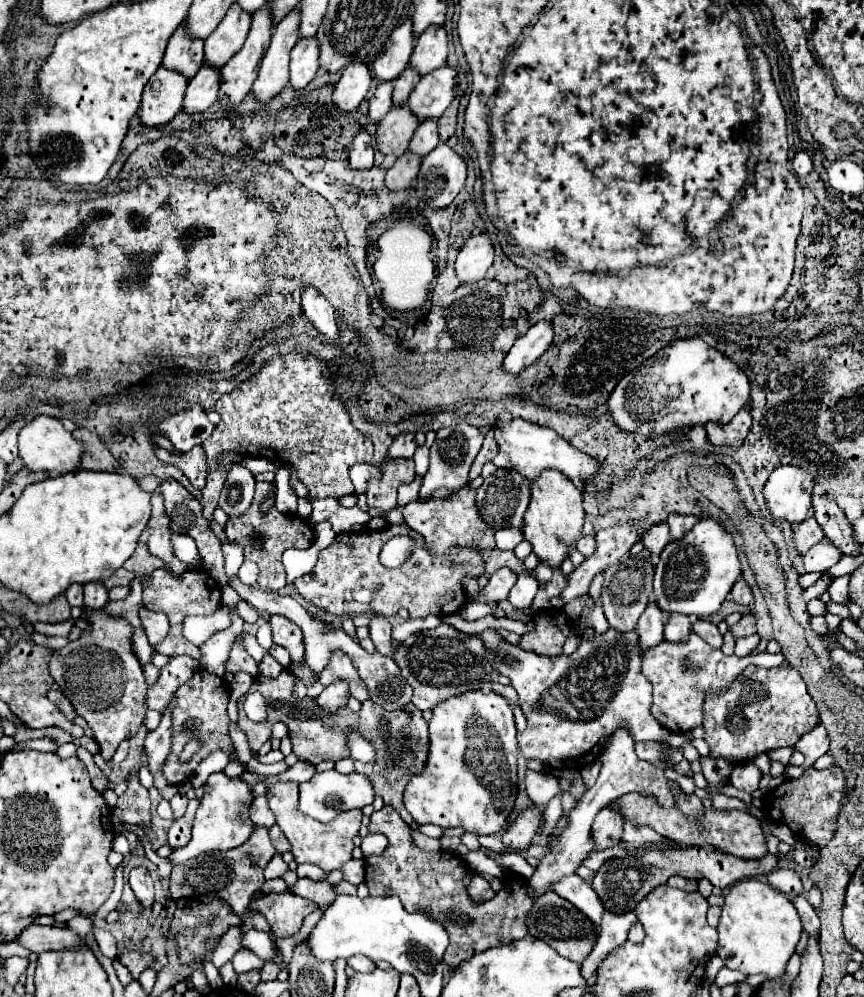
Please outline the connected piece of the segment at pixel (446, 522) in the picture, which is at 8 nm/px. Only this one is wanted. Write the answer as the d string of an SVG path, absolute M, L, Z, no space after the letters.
M463 487L451 501L445 501L445 499L411 501L401 511L403 511L405 523L413 531L421 533L427 539L427 549L431 549L433 553L447 553L447 549L453 549L453 545L459 545L459 547L477 547L483 553L485 573L487 575L495 573L495 569L501 569L501 567L509 567L517 575L525 573L523 561L519 561L513 551L499 551L495 547L495 541L493 541L493 533L495 531L489 525L485 525L483 519L479 517L479 513L477 513L477 507L475 507L475 489Z

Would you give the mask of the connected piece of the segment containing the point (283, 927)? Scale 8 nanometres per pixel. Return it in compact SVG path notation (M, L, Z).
M285 891L279 895L263 895L261 899L251 903L251 909L257 909L267 917L267 923L277 937L291 937L299 931L305 915L313 913L317 905L309 899L295 895L293 891Z

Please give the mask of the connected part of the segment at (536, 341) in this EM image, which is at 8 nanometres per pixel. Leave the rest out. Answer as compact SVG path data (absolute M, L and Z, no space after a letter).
M539 321L537 325L529 327L529 331L517 339L503 361L503 371L511 375L519 375L527 369L535 359L539 359L553 341L553 329L549 321Z

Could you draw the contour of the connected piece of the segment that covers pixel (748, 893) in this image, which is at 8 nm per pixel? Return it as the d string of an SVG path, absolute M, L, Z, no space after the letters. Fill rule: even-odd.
M745 879L729 889L717 931L717 955L723 959L725 967L741 973L763 973L773 981L785 973L787 961L801 939L803 925L795 905L781 891L757 879Z

